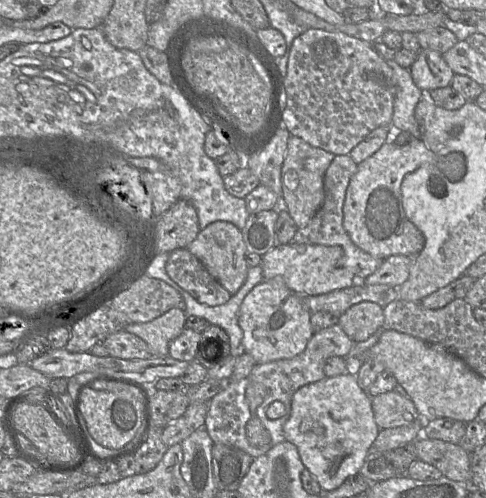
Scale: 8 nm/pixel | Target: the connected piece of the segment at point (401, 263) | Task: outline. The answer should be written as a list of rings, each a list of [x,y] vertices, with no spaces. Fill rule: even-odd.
[[[392,255],[384,259],[381,266],[363,282],[400,287],[410,275],[413,258],[405,255]]]

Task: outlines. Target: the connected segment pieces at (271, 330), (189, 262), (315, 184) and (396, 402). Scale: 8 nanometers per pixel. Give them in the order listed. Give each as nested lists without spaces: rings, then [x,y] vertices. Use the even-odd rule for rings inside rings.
[[[281,276],[263,279],[243,299],[238,315],[238,323],[243,331],[242,348],[250,354],[256,364],[290,359],[302,353],[314,334],[311,312],[303,304],[301,296],[288,288]]]
[[[187,248],[170,252],[166,272],[199,303],[218,306],[232,296]]]
[[[290,135],[288,139],[281,171],[280,207],[284,207],[288,211],[299,229],[308,225],[324,203],[324,176],[334,157],[333,153],[314,147],[297,136]]]
[[[397,391],[376,395],[372,398],[374,420],[379,429],[390,429],[424,421],[409,397]]]

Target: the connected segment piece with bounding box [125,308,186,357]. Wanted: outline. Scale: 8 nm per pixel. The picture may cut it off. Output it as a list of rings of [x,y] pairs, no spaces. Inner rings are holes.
[[[173,308],[150,322],[128,324],[125,330],[146,342],[152,357],[166,357],[169,346],[185,328],[186,314]]]

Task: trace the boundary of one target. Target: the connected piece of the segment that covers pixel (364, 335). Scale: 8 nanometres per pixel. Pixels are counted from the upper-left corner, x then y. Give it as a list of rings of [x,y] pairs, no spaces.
[[[374,302],[357,303],[339,317],[338,325],[354,343],[364,342],[384,326],[383,308]]]

